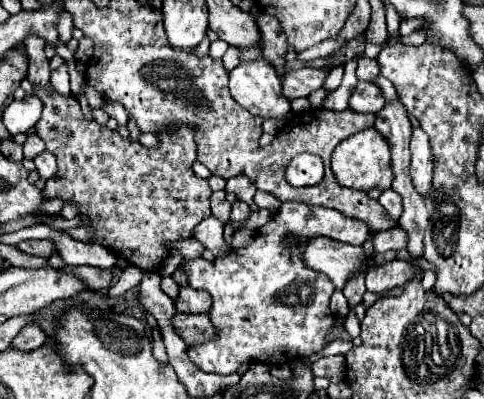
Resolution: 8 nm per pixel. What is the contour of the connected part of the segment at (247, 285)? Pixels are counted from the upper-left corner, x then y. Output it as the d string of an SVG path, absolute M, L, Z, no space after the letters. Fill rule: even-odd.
M288 201L288 203L282 203L282 207L272 217L272 221L266 223L256 233L254 241L248 247L230 251L226 257L218 257L214 261L206 261L202 257L184 261L182 271L186 273L188 285L194 289L204 289L212 295L212 307L208 311L208 317L214 325L214 337L204 345L188 347L190 361L196 363L202 371L230 375L242 363L248 363L248 361L264 363L264 365L286 365L292 359L310 357L312 353L318 353L326 347L326 337L332 333L332 327L334 327L334 317L328 303L336 287L324 273L308 269L300 259L300 251L282 249L282 239L286 235L296 235L298 239L306 239L310 235L326 235L342 243L362 245L368 239L368 227L366 223L358 219L350 219L334 209Z

